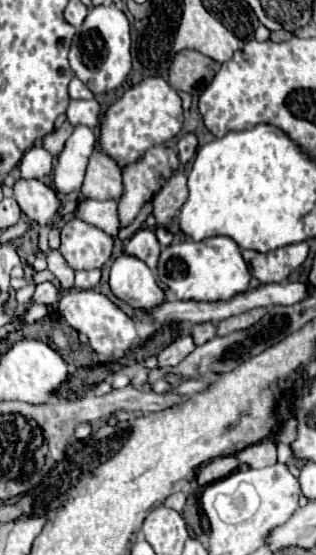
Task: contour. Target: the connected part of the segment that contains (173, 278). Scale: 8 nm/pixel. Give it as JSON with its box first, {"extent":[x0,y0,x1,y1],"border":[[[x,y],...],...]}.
{"extent":[156,237,250,301],"border":[[[208,237],[202,241],[172,243],[162,249],[156,275],[172,289],[176,299],[194,301],[230,301],[248,291],[250,269],[238,243],[230,237]]]}

